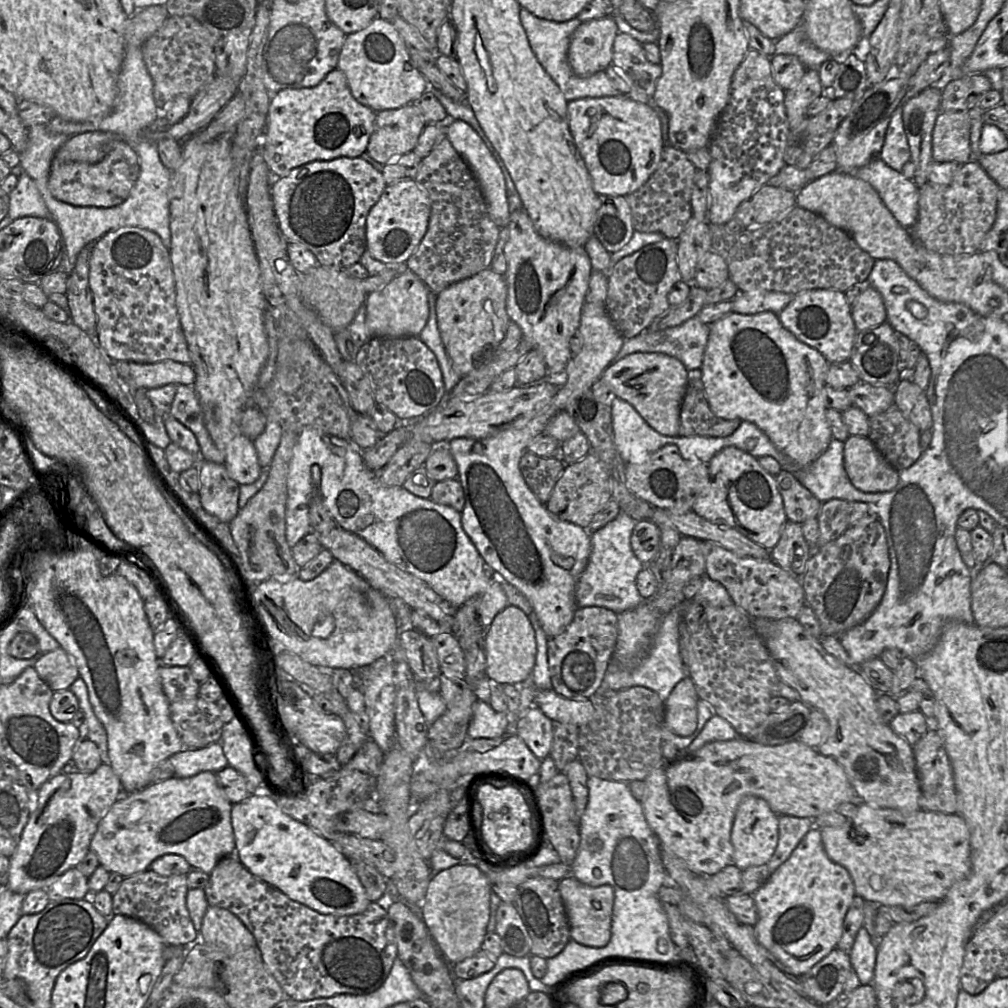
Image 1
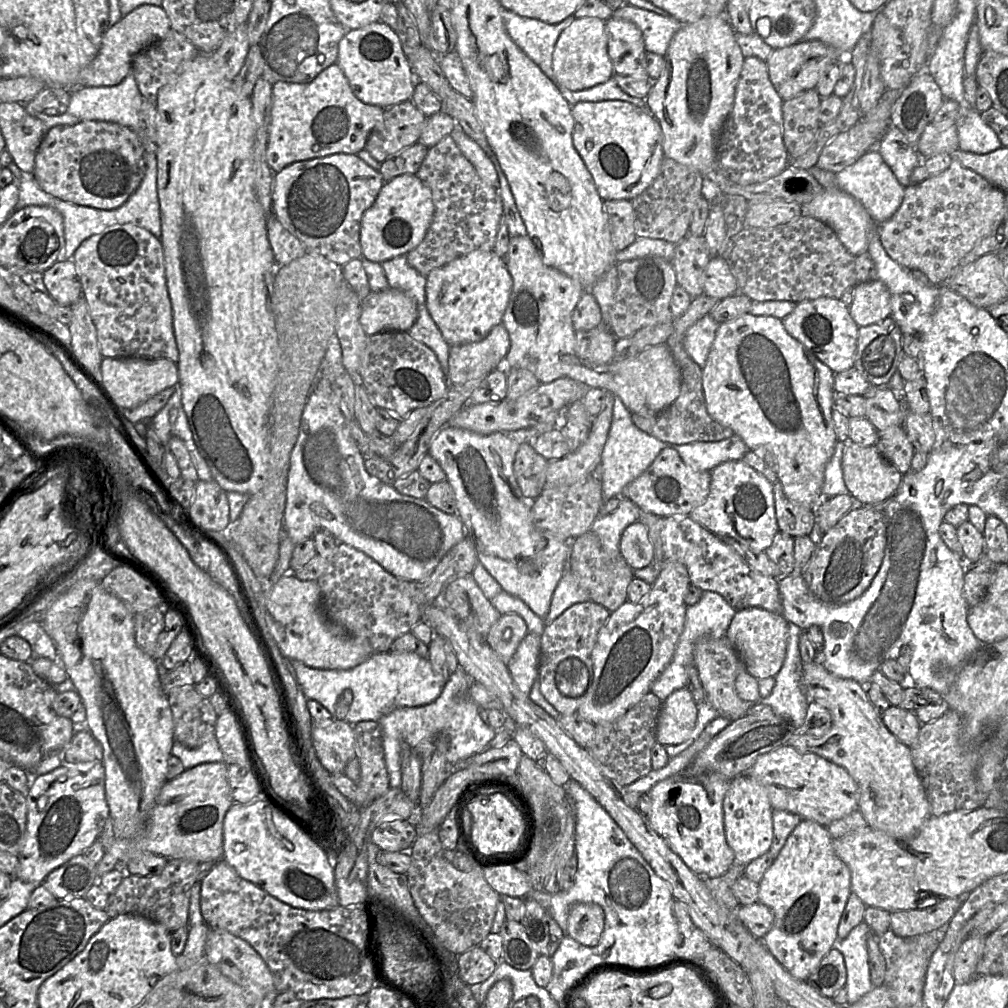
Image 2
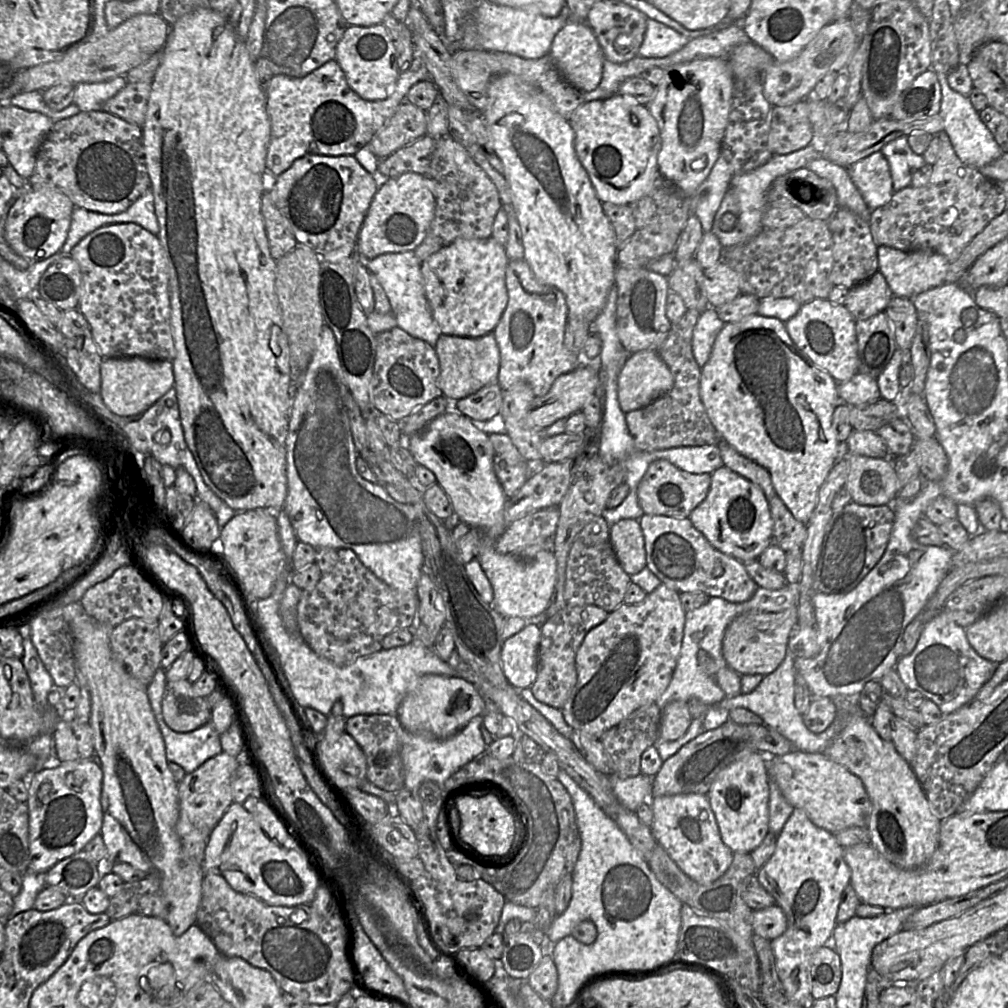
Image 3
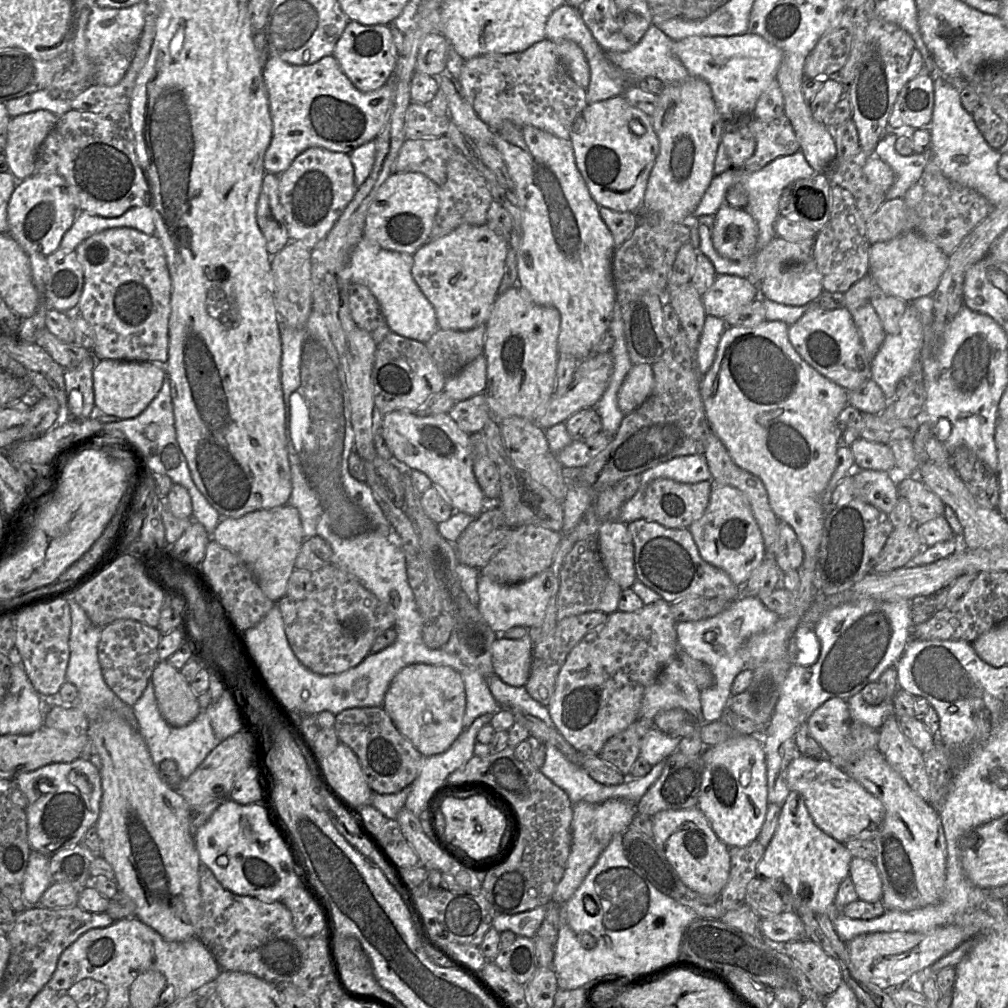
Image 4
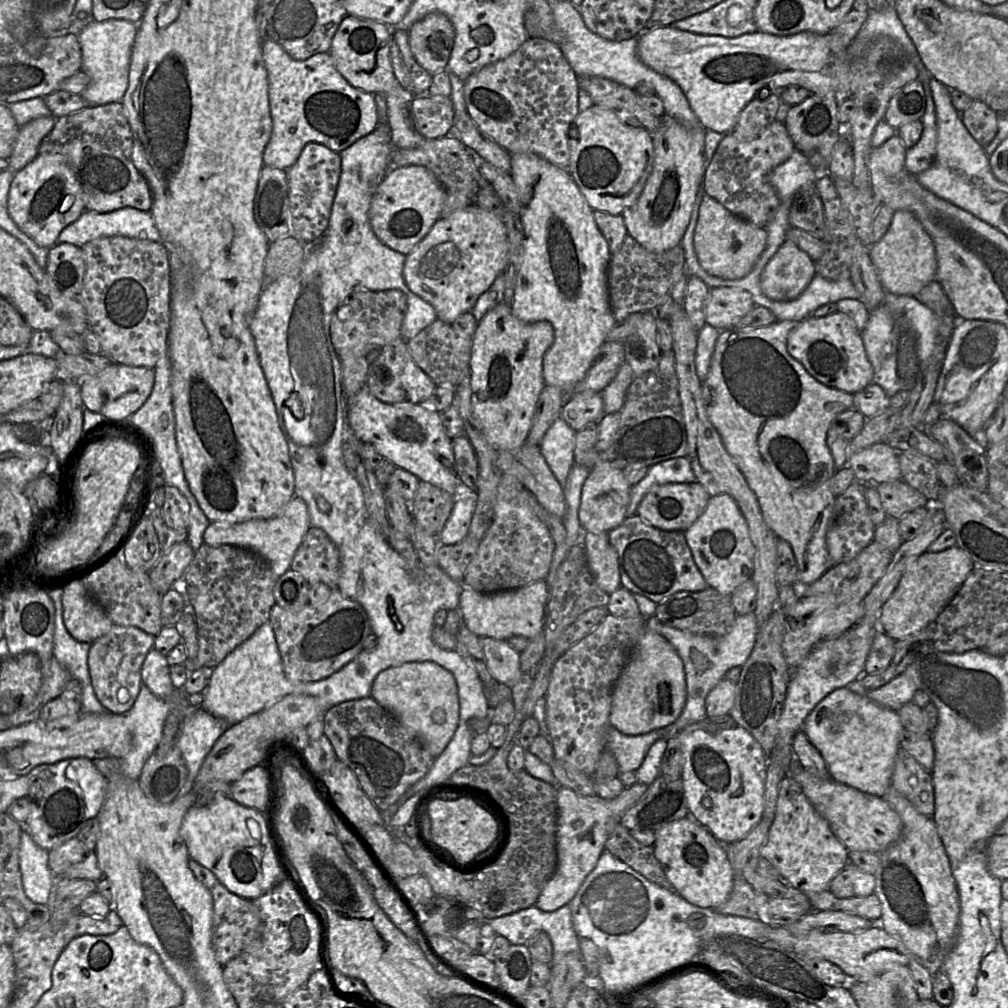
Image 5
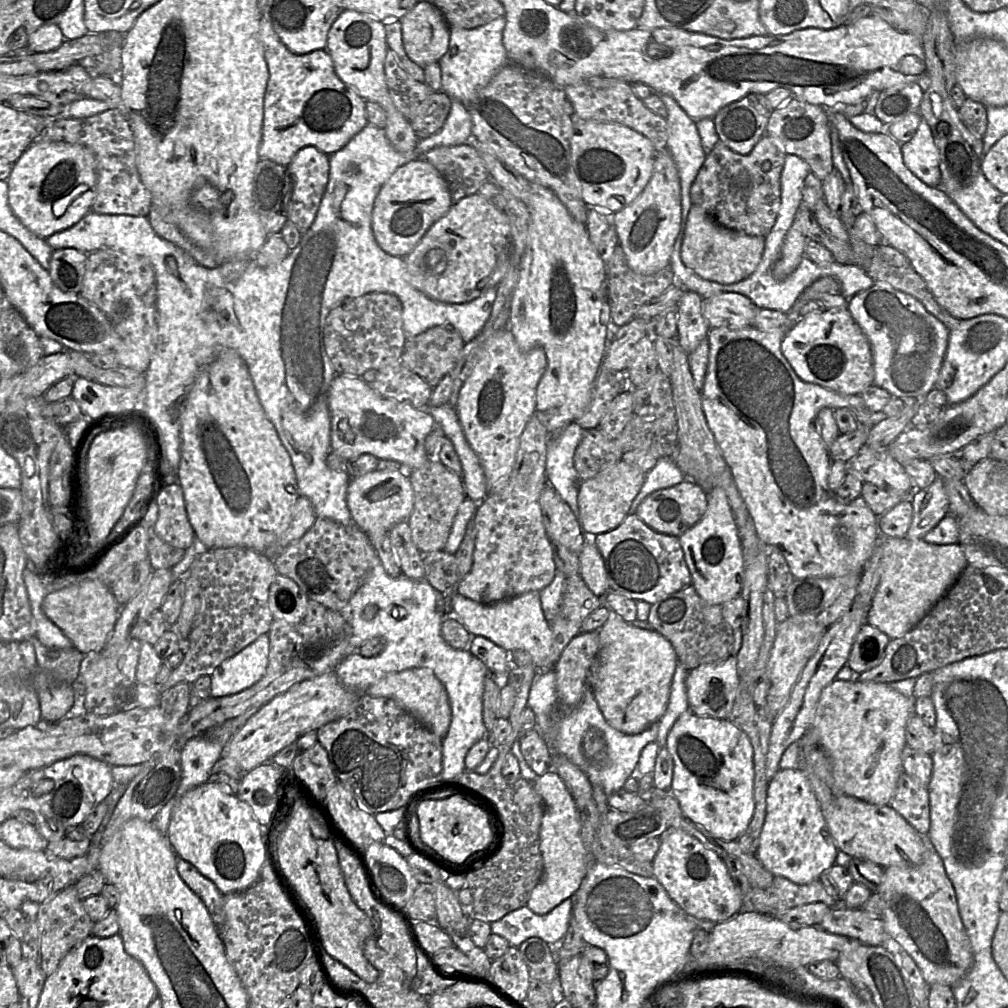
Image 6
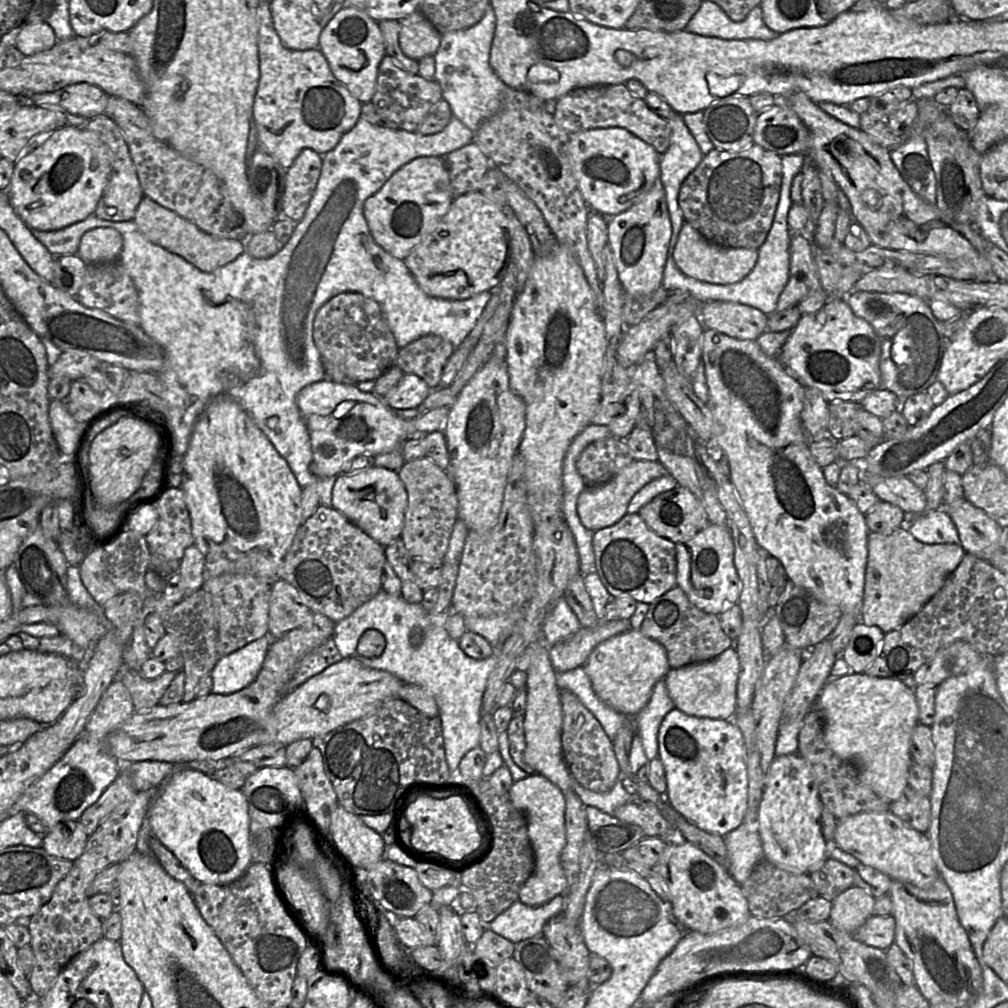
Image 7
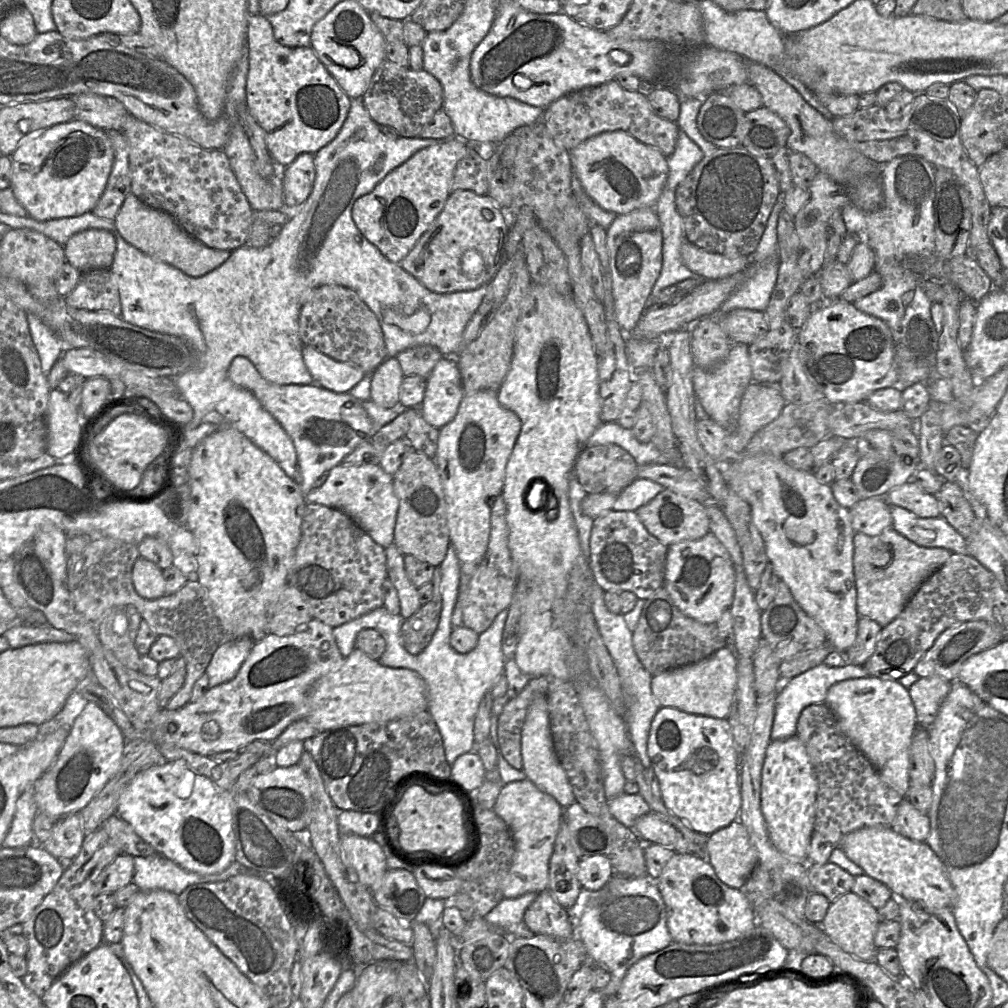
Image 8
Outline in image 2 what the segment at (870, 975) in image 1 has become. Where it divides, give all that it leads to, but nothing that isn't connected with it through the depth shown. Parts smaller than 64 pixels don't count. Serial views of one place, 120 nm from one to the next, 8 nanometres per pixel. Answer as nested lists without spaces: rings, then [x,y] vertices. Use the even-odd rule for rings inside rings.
[[[862,921],[855,926],[842,940],[836,938],[835,948],[838,948],[844,956],[847,979],[845,989],[847,991],[847,1004],[857,1002],[872,988],[867,939],[871,929]]]

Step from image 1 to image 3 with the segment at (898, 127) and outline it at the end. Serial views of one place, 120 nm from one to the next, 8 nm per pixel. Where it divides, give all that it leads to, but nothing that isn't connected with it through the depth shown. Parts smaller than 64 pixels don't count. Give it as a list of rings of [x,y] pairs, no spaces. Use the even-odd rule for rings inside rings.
[[[900,136],[888,142],[880,152],[889,165],[894,193],[909,186],[916,171],[929,166],[922,155],[911,149],[908,136]]]

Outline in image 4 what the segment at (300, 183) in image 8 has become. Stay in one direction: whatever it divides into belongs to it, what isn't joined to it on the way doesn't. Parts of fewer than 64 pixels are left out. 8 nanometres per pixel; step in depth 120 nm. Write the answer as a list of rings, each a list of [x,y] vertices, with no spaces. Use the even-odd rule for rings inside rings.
[[[319,147],[309,148],[299,154],[279,175],[279,198],[290,240],[313,249],[332,229],[357,189],[348,154]]]

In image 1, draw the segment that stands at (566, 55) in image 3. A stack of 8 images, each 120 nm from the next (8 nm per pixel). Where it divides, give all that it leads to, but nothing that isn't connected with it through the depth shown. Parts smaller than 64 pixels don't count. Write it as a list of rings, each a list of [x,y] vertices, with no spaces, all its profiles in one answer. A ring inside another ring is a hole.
[[[612,16],[581,22],[572,34],[567,52],[573,72],[587,77],[612,65],[613,43],[618,33]]]

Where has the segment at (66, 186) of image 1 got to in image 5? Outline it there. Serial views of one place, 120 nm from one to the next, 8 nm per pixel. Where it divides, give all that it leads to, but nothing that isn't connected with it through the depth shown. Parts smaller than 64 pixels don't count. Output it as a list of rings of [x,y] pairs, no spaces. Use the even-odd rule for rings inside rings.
[[[121,102],[88,106],[57,118],[39,149],[39,153],[58,154],[66,159],[83,190],[86,210],[106,213],[130,207],[149,212],[152,208],[151,189],[134,166],[132,151],[132,133]]]

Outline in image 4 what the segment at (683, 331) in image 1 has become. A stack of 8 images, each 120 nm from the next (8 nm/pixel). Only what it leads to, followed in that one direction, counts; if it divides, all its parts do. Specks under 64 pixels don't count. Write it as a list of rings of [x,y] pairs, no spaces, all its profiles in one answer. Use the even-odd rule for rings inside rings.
[[[707,315],[696,350],[698,371],[704,376],[713,364],[717,347],[727,325],[723,319]]]

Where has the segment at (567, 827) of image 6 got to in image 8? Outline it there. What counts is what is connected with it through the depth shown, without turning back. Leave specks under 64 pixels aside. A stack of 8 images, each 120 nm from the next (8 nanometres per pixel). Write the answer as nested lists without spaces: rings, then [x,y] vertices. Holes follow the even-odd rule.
[[[525,779],[503,785],[493,810],[508,825],[515,843],[512,865],[503,880],[504,898],[517,898],[529,892],[538,894],[547,890],[549,861],[561,828],[562,806],[553,796]]]

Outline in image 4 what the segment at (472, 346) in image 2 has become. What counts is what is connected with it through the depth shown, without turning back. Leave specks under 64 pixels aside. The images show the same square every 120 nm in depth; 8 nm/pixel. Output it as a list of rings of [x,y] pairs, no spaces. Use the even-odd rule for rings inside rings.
[[[479,355],[461,371],[445,380],[444,392],[455,402],[483,393],[487,383],[487,360]]]

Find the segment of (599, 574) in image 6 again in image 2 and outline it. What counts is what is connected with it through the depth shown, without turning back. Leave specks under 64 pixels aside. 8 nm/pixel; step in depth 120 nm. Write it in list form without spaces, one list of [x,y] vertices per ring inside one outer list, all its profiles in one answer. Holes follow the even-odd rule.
[[[640,520],[625,528],[619,549],[621,556],[633,570],[647,567],[654,560],[654,548],[648,528]]]

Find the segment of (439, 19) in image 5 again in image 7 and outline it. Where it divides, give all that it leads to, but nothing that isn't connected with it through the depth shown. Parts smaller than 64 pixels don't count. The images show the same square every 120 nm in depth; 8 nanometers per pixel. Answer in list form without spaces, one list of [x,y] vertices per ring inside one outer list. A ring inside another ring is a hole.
[[[416,10],[399,22],[399,46],[407,57],[419,61],[436,53],[441,34],[420,11]]]

